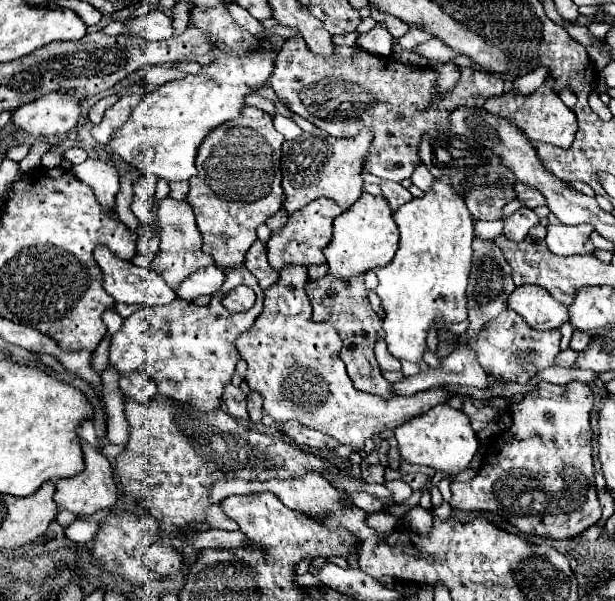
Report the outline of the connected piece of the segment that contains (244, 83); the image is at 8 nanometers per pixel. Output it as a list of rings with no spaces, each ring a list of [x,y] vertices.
[[[270,39],[262,41],[262,49],[250,57],[230,57],[220,53],[218,59],[198,75],[186,75],[180,81],[170,81],[148,93],[132,111],[130,119],[112,135],[110,151],[122,157],[142,173],[152,173],[156,179],[188,181],[196,175],[194,157],[206,133],[222,121],[238,117],[244,107],[244,97],[254,89],[264,87],[270,79],[276,61],[276,47]]]

